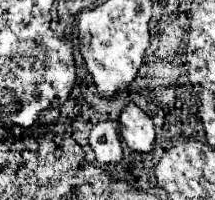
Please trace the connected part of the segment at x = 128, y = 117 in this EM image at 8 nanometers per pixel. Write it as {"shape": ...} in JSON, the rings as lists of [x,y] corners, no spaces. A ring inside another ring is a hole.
{"shape":[[[129,103],[119,117],[119,133],[129,145],[129,149],[137,153],[151,153],[155,145],[155,129],[153,121],[147,113],[143,113],[137,105]]]}

